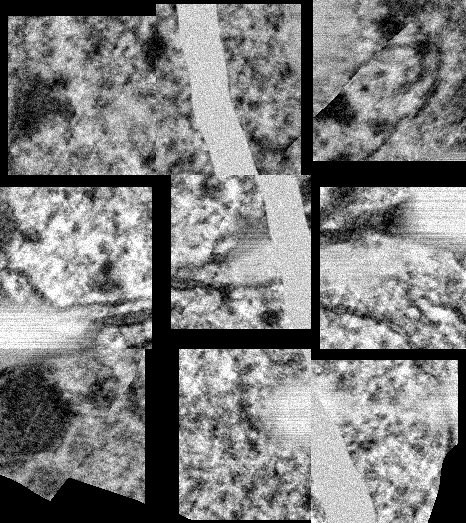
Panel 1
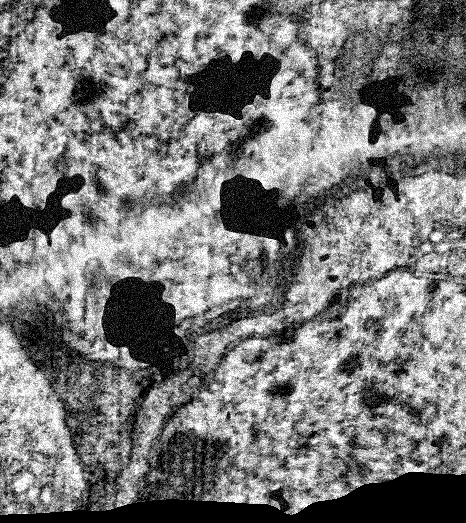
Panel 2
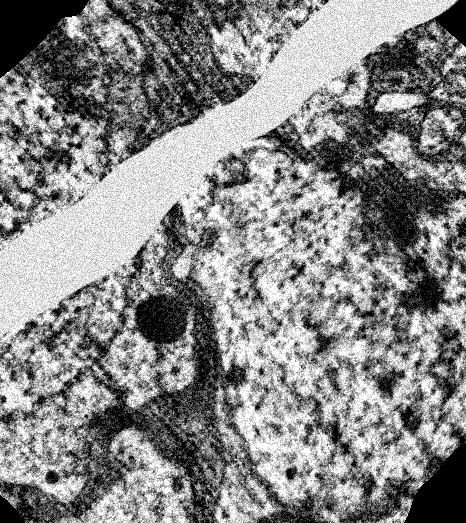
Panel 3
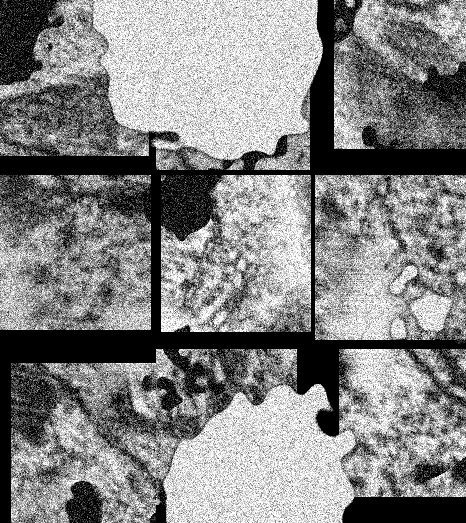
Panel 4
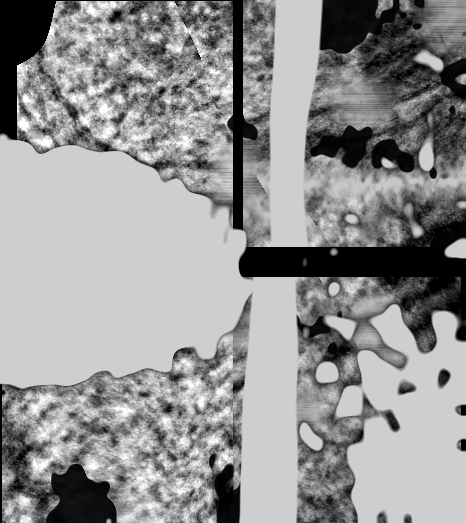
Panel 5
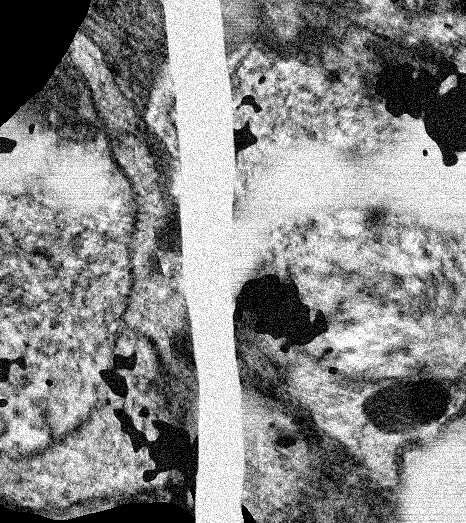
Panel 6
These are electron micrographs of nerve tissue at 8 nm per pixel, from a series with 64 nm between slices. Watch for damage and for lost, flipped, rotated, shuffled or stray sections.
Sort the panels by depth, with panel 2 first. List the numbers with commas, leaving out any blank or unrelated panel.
2, 4, 1, 5, 6, 3

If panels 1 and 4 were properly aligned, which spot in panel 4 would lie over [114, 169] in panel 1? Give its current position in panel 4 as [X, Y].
[105, 298]

